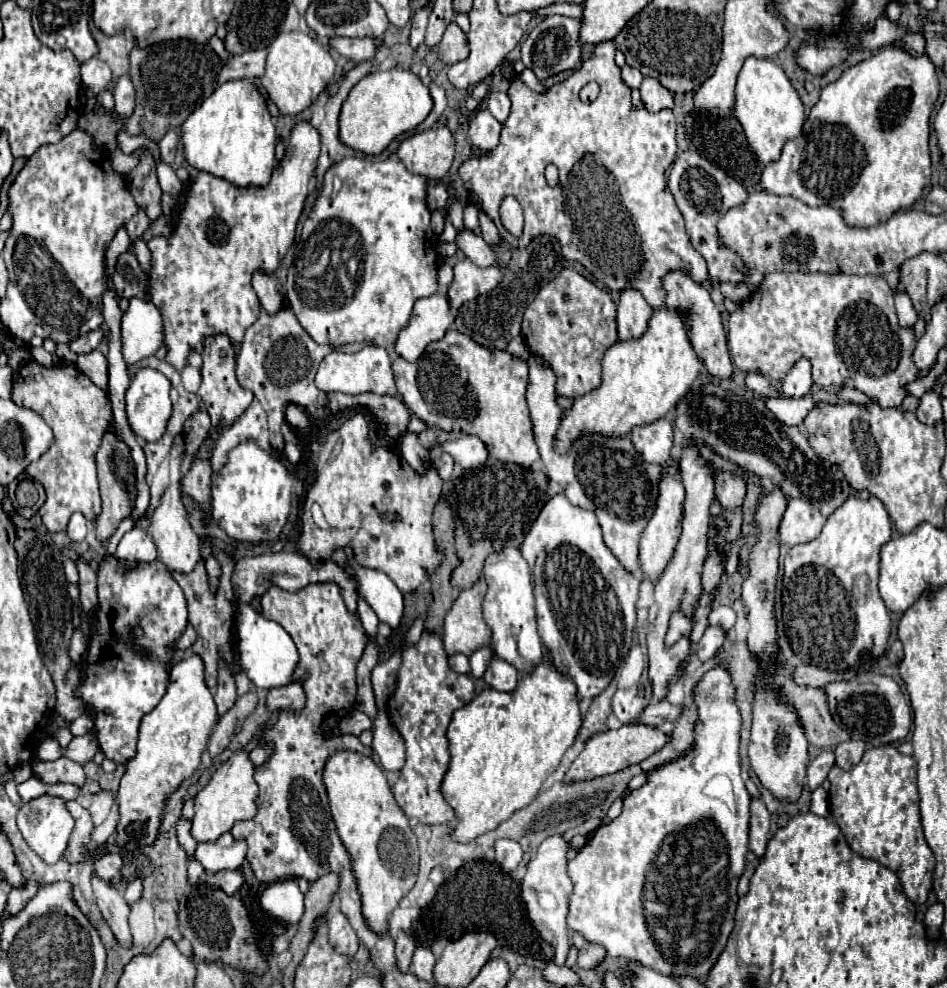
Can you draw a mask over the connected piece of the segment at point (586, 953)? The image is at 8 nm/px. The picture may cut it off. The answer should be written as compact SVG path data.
M574 933L574 935L572 935L572 941L574 941L574 945L576 945L578 951L580 951L580 955L578 955L578 965L580 965L582 969L594 969L594 967L598 967L598 965L604 961L604 957L606 957L604 947L592 945L592 943L586 941L580 933Z

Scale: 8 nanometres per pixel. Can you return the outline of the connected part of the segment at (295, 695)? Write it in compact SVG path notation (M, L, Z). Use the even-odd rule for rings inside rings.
M294 681L286 687L272 689L268 693L268 709L270 711L282 711L282 709L294 709L300 711L304 705L304 691L302 691L302 681Z

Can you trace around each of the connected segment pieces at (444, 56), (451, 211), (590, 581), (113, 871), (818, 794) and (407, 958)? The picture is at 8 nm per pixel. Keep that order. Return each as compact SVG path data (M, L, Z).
M450 23L444 31L444 37L440 41L440 45L436 47L440 59L446 63L446 65L454 65L462 59L468 57L468 41L466 41L466 33L456 25L456 23Z
M452 199L448 205L448 219L452 221L452 225L460 231L464 227L462 223L462 203L458 199Z
M562 493L550 497L540 509L536 521L520 545L522 557L528 561L534 581L536 619L544 647L550 651L554 665L572 677L580 699L592 699L606 689L616 669L628 655L632 629L636 625L636 599L640 579L628 573L602 539L602 529L596 513L572 505Z
M106 853L106 855L94 855L94 873L110 883L118 883L120 881L120 867L122 867L122 857L114 855L114 853Z
M818 787L812 793L812 807L810 807L810 811L816 813L816 815L820 815L820 817L828 815L828 793L826 793L826 789Z
M398 931L398 937L396 937L396 959L398 959L398 965L402 971L408 971L408 965L412 961L412 953L414 953L416 945L414 945L414 939L408 931Z

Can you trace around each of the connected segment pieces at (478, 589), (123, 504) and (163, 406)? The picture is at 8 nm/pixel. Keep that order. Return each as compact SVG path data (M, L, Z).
M480 577L470 589L460 591L452 609L444 617L444 649L448 655L474 651L488 647L492 633L482 617L482 599L486 593L486 581Z
M116 429L108 431L108 437L104 437L98 449L98 455L96 455L96 463L98 463L98 481L100 481L100 493L102 493L102 513L96 519L96 539L100 543L106 543L118 529L120 521L132 515L132 507L134 507L136 493L138 493L136 491L136 467L130 457L130 449L120 439Z
M140 369L128 391L126 391L126 415L134 435L142 437L144 441L158 441L166 433L166 423L172 415L172 401L170 401L170 381L156 369Z

